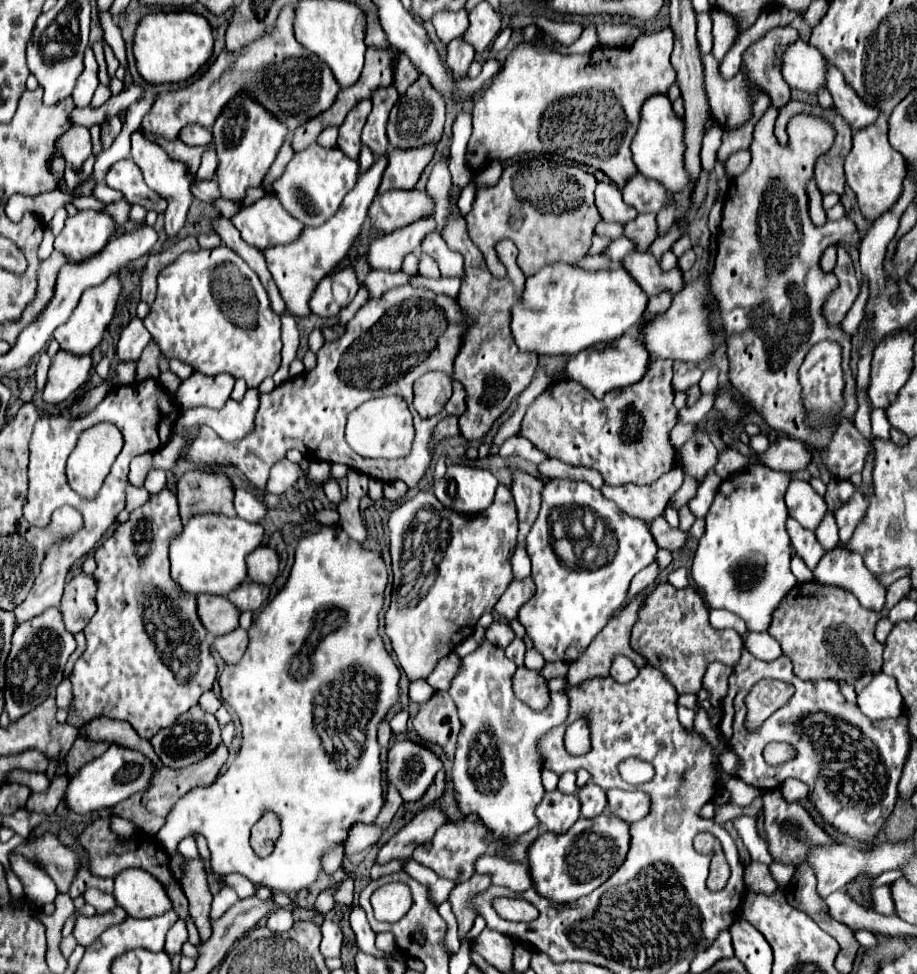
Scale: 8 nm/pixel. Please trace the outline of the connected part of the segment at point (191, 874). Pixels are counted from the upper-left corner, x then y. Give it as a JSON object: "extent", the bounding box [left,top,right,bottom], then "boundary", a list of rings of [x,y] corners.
{"extent":[181,859,213,941],"boundary":[[[187,859],[181,885],[187,895],[189,916],[197,927],[201,941],[207,941],[211,937],[210,908],[213,895],[209,891],[201,859]]]}

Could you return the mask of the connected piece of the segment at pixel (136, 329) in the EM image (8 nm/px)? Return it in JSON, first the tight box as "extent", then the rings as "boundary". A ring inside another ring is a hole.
{"extent":[117,319,151,361],"boundary":[[[133,319],[123,331],[121,331],[121,339],[117,343],[117,357],[121,361],[127,361],[127,359],[135,359],[143,353],[143,349],[147,347],[147,343],[151,341],[145,325],[141,319]],[[143,339],[143,341],[141,341]]]}

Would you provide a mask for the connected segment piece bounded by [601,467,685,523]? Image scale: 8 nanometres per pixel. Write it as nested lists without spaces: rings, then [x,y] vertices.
[[[675,467],[651,485],[645,485],[645,487],[639,487],[633,483],[619,485],[619,487],[605,485],[601,493],[609,501],[613,501],[623,513],[651,523],[655,517],[663,515],[663,509],[667,507],[671,495],[681,487],[683,477],[685,473]]]

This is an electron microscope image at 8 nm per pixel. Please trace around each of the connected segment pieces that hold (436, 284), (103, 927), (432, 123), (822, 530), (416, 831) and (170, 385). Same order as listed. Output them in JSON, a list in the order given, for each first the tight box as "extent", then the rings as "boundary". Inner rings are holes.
[{"extent":[411,277,459,295],"boundary":[[[417,277],[411,281],[411,285],[415,287],[429,287],[437,293],[445,293],[445,295],[457,295],[459,291],[459,277],[439,277],[435,281],[417,281]]]},{"extent":[75,907,127,947],"boundary":[[[115,907],[113,911],[105,913],[105,915],[95,915],[95,917],[79,917],[75,923],[75,939],[81,947],[91,945],[103,931],[107,931],[111,925],[119,925],[121,921],[125,921],[127,913],[121,907]]]},{"extent":[387,75,445,149],"boundary":[[[423,75],[393,105],[387,123],[389,145],[397,149],[419,149],[423,145],[437,145],[443,135],[443,123],[445,123],[445,101],[443,97],[439,97],[439,93],[435,93],[435,87],[431,85],[429,77]]]},{"extent":[815,513,839,549],"boundary":[[[827,513],[821,521],[821,525],[815,529],[815,537],[817,541],[823,545],[823,549],[833,549],[837,543],[839,543],[839,537],[837,537],[837,525],[835,525],[835,519],[833,519],[833,513]]]},{"extent":[375,807,447,865],"boundary":[[[431,807],[423,809],[379,849],[375,863],[385,865],[387,861],[393,861],[393,859],[403,859],[403,861],[409,859],[413,849],[419,843],[429,841],[445,821],[447,817],[439,809],[431,809]]]},{"extent":[159,369,181,393],"boundary":[[[163,369],[163,373],[159,375],[159,385],[167,393],[175,393],[175,389],[179,389],[179,383],[181,383],[181,379],[175,373],[171,373],[169,369]]]}]

